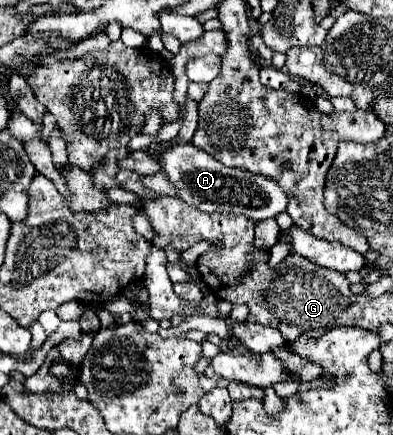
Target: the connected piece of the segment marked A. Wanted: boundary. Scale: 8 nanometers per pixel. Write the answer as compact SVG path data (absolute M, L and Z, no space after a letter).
M183 143L161 153L159 165L177 189L177 197L191 207L199 207L205 213L237 213L253 221L263 221L285 211L289 201L285 191L271 179L235 167L225 167L209 153L193 147L191 143Z

